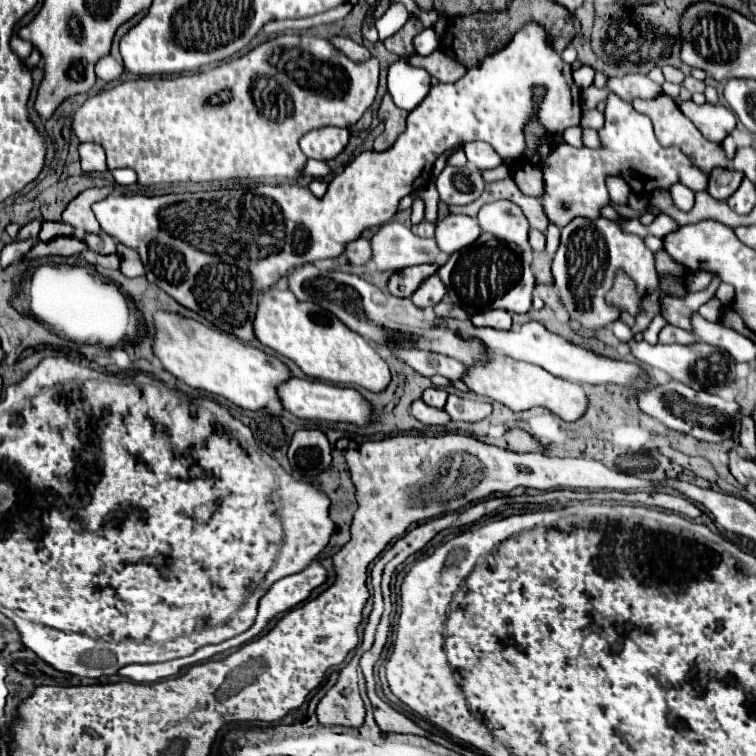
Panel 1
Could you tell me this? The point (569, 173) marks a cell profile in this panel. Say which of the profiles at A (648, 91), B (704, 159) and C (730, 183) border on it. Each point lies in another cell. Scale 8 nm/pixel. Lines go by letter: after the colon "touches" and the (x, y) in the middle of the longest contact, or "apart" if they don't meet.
A: touches (621, 99)
B: touches (671, 145)
C: touches (708, 181)

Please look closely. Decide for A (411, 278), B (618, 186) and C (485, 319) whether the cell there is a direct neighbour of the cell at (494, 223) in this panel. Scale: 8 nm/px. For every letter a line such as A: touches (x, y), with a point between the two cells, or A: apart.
A: apart
B: apart
C: apart

